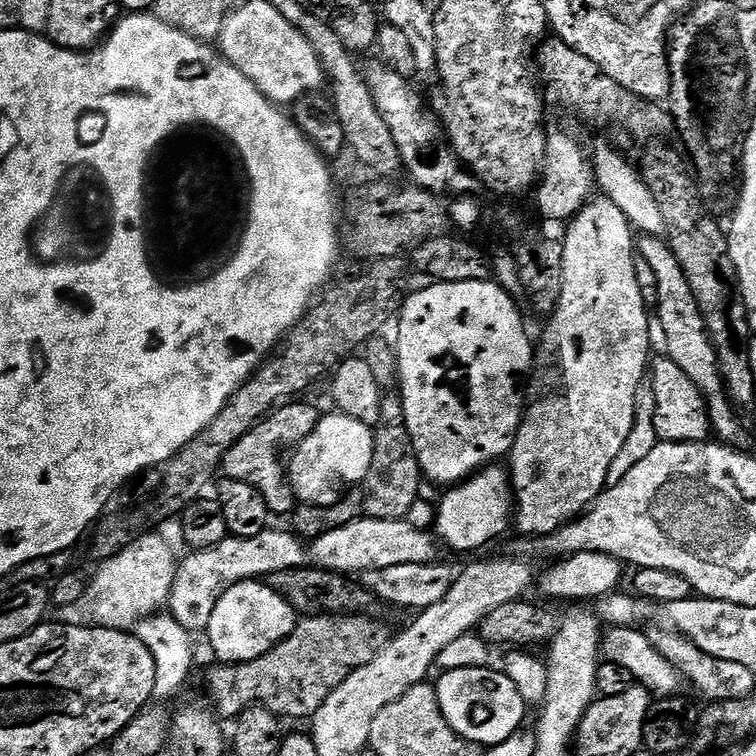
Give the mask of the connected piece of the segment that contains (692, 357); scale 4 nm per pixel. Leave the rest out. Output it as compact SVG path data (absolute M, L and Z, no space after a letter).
M636 226L632 229L632 247L639 255L654 266L654 274L658 274L658 286L661 290L661 302L658 309L658 320L664 323L664 336L668 339L667 351L671 358L682 362L694 378L702 382L715 381L718 376L716 358L710 330L706 326L706 314L702 314L702 302L698 302L698 294L694 294L694 282L690 282L690 274L684 265L677 245L672 240L658 238L658 234Z

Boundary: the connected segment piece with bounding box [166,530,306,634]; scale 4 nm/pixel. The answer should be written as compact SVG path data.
M264 530L259 536L248 539L225 538L219 544L193 551L188 554L192 556L179 561L172 592L166 604L171 616L180 623L185 633L203 633L207 629L216 602L231 584L241 580L267 578L273 572L280 572L284 568L298 568L305 563L305 545L292 534L281 540L283 533L280 530Z

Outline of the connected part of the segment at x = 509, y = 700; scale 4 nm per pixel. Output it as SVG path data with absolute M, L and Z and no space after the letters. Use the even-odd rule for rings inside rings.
M492 666L453 668L445 671L440 681L435 681L436 697L440 703L446 722L460 735L460 739L469 745L484 744L493 746L521 731L520 723L524 720L526 708L525 693L520 690L515 680L508 676L507 671L495 672Z

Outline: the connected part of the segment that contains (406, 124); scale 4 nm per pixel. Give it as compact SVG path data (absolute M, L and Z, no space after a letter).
M376 62L372 69L367 69L366 79L368 86L372 91L372 97L375 105L378 106L379 112L383 116L386 126L390 127L390 132L394 138L395 146L398 148L401 165L406 172L410 172L414 178L413 183L423 188L425 191L432 192L439 196L446 194L472 194L479 190L480 184L456 158L454 151L444 142L444 132L441 125L438 125L426 116L426 110L419 94L410 86L409 77L398 74L394 70L390 70L383 62Z

